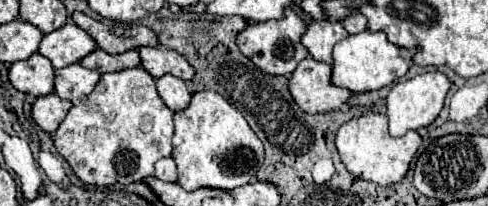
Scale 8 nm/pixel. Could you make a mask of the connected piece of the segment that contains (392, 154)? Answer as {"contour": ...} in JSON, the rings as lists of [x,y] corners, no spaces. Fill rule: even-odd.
{"contour":[[[371,112],[371,114],[363,114],[363,116],[353,118],[347,124],[343,124],[337,132],[335,146],[339,150],[341,162],[353,176],[375,182],[379,186],[391,186],[405,178],[411,158],[415,156],[415,152],[421,146],[421,136],[415,130],[409,130],[405,136],[393,138],[389,134],[387,116]]]}

